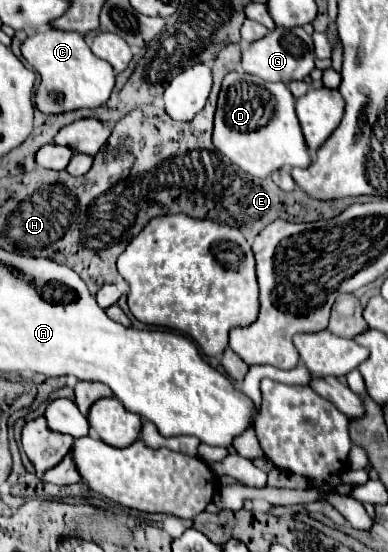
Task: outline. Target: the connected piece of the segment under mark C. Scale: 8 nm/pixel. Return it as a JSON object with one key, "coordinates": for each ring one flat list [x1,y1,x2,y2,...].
{"coordinates":[[50,28,24,40,22,56,42,76,36,90,36,108,46,114,70,112,76,108,98,108,102,106,114,88,114,70,108,62,96,58,84,38,76,32,64,32]]}

